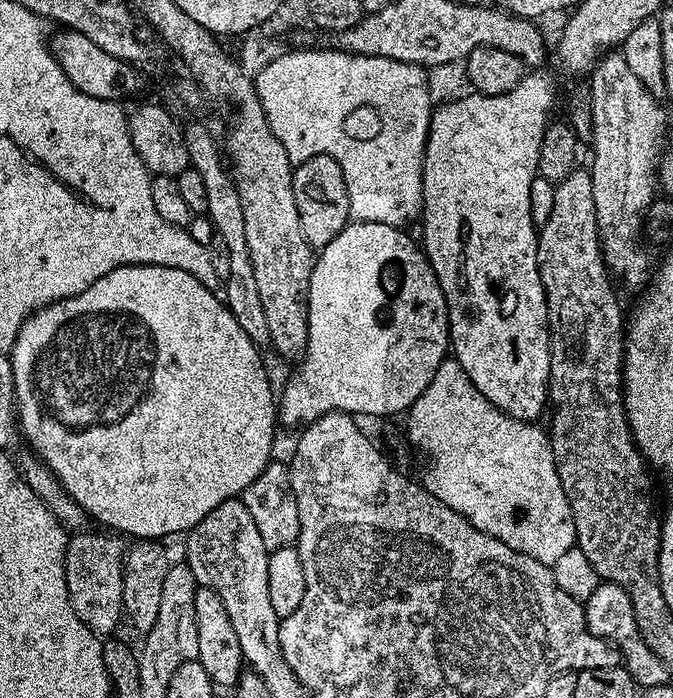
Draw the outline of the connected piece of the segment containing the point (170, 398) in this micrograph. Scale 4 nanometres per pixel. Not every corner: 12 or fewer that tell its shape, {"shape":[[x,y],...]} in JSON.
{"shape":[[194,274],[25,320],[23,439],[108,530],[172,536],[273,459],[278,400]]}

